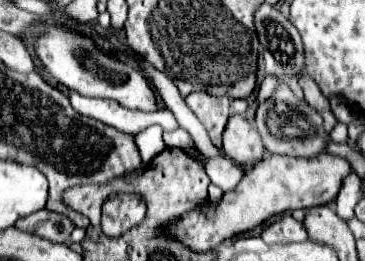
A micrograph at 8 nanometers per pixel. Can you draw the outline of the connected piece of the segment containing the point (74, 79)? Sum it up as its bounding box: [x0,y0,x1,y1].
[35,26,159,112]

